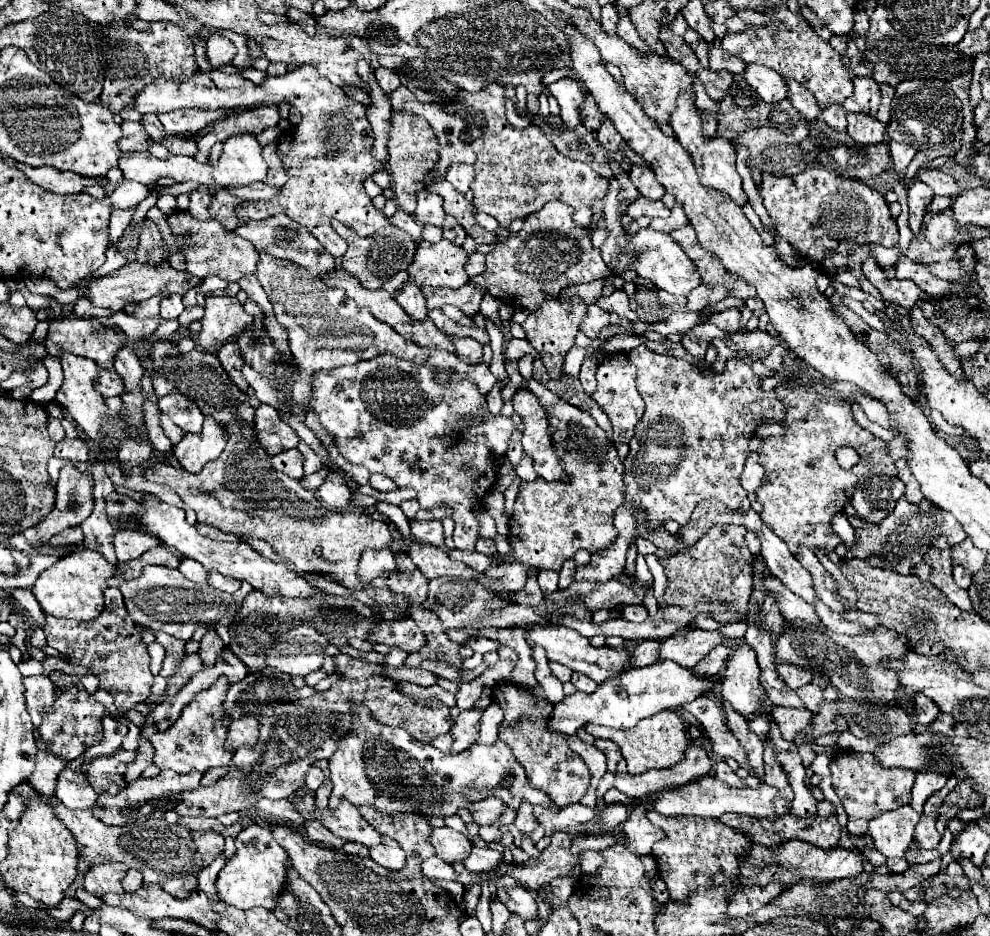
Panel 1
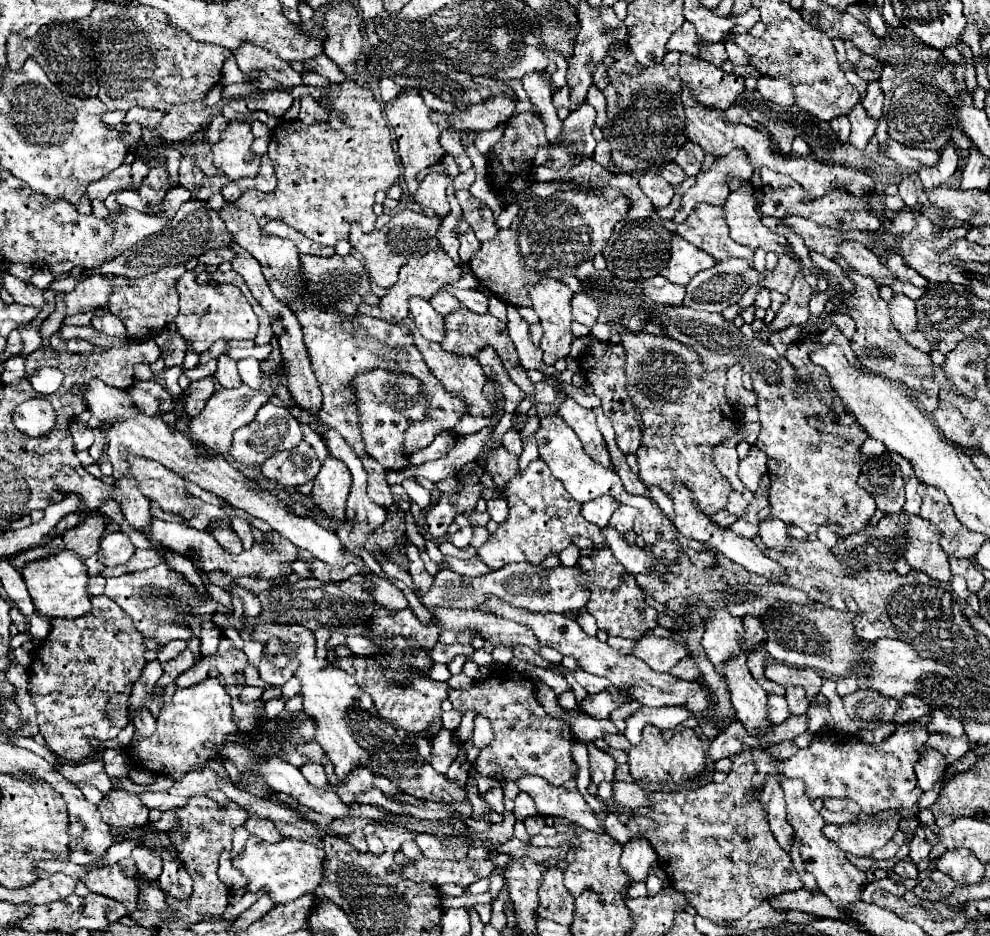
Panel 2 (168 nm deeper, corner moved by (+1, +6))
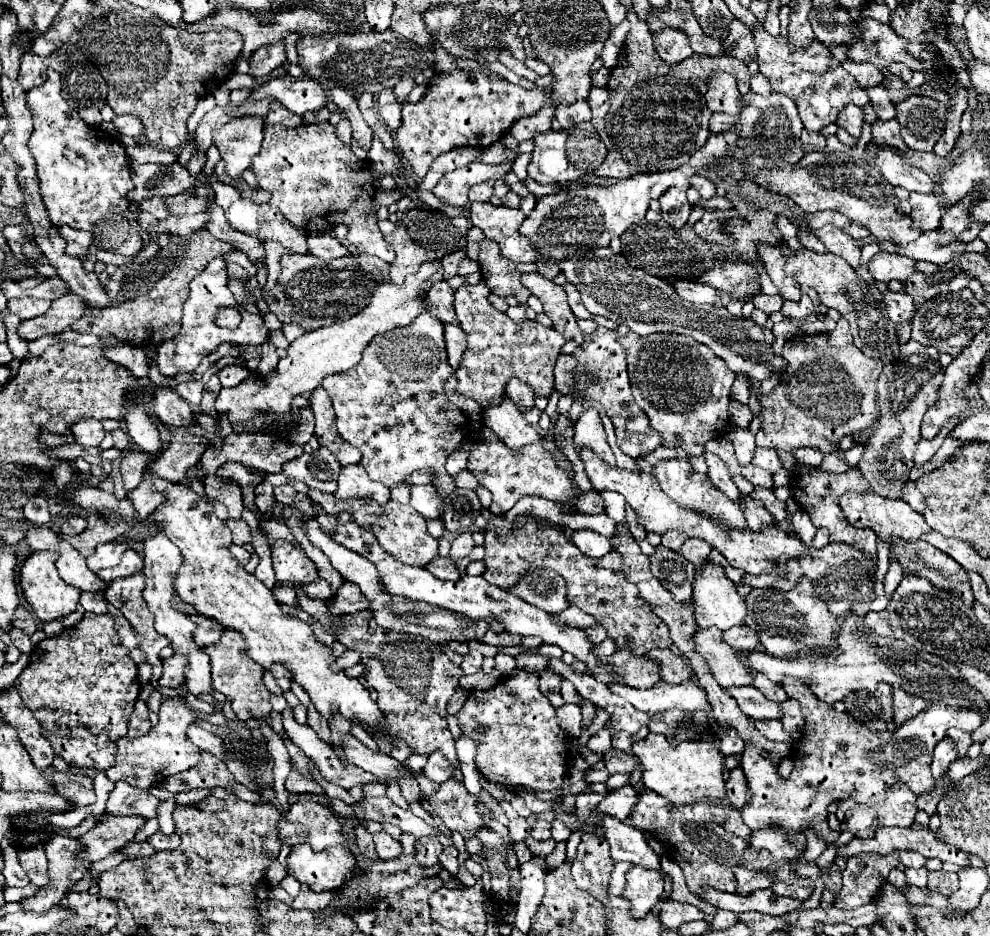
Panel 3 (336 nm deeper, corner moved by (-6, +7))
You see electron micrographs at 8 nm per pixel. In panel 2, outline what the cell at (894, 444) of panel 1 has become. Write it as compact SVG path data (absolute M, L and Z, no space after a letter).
M866 439L864 445L862 445L862 453L866 455L881 455L886 451L884 444L880 441L874 441L874 439Z

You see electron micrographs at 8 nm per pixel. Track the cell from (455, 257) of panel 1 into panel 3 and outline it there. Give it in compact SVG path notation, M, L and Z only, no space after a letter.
M437 260L425 262L419 268L419 272L407 277L403 286L379 284L371 304L365 310L361 310L357 316L349 318L347 322L335 322L331 326L321 326L319 330L299 336L287 350L289 356L279 360L277 370L273 374L269 374L265 380L257 382L251 376L247 382L243 382L237 388L221 388L217 402L215 402L219 414L229 416L231 424L237 424L237 422L247 422L265 410L289 412L293 396L311 392L321 384L321 380L325 376L345 372L345 370L353 368L355 364L359 364L363 350L379 332L389 332L393 328L407 326L413 318L417 318L425 306L425 300L417 298L417 290L437 268L439 268Z

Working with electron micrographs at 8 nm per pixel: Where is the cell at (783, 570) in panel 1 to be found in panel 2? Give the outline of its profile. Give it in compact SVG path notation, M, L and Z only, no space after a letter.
M732 491L728 497L728 505L726 509L736 515L738 519L746 519L746 511L748 511L748 501L744 501L744 497L738 491Z

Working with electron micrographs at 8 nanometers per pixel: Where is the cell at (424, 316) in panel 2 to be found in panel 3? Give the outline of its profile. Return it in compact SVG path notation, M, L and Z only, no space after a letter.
M445 324L445 342L447 342L447 354L449 354L449 364L453 368L459 368L459 362L463 358L463 352L467 348L467 338L465 332L459 326Z

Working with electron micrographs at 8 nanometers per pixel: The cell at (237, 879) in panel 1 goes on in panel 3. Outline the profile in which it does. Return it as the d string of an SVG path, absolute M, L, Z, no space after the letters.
M299 844L291 850L287 868L291 876L315 892L339 888L345 880L363 874L357 858L349 852L347 846L333 846L321 852L313 852L309 844Z

